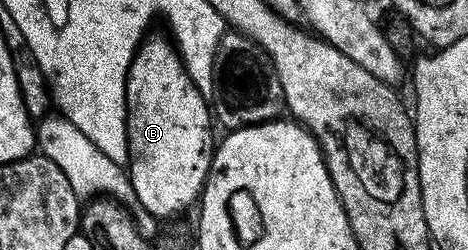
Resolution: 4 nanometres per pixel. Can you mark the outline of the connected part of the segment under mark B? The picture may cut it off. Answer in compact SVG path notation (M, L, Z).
M166 36L149 38L134 51L134 58L126 69L126 149L135 203L152 217L163 220L199 201L214 159L215 147L212 142L210 146L212 106L207 95L188 76L173 41Z

